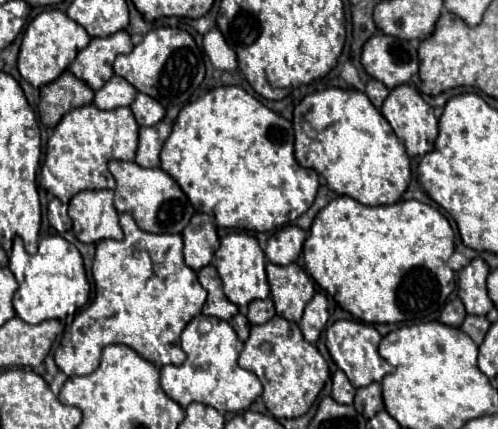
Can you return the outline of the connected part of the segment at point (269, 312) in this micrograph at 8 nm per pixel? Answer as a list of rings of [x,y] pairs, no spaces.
[[[255,299],[249,303],[247,307],[247,319],[253,323],[253,325],[259,325],[259,323],[267,323],[269,319],[275,317],[275,307],[273,307],[273,301],[271,299]]]

